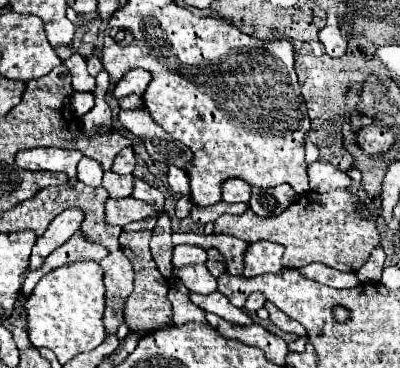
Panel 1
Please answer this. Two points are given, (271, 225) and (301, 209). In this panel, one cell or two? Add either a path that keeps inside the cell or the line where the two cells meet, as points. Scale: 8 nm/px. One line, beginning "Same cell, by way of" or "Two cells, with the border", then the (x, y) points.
Same cell, by way of (287, 216)

